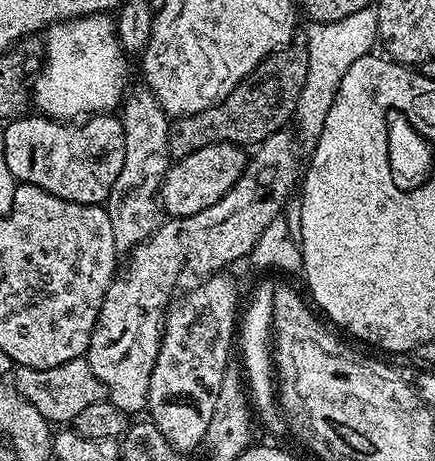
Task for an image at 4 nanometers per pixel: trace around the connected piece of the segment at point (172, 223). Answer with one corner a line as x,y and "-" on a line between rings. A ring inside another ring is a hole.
280,131
274,133
272,137
267,137
261,144
254,150
253,156
247,162
247,170
241,175
241,179
237,179
237,183
230,189
227,194
220,199
217,203
213,203
213,207
205,207
201,211
197,211
193,215
188,217
172,217
164,220
163,224
160,225
158,231
149,238
148,241
142,241
139,245
135,246
129,254
129,260
131,262
127,265
127,270
122,270
121,275
116,276
115,280
112,281
109,291
105,295
103,300
103,306
99,312
99,323
96,325
95,330
91,332
91,342
87,348
85,359
89,363
89,367
93,367
93,375
97,375
97,379
105,390
106,400
111,401
117,407
121,407
121,411
125,411
129,415
139,415
135,413
144,412
147,409
147,396
149,395
149,375
153,375
153,363
157,363
157,355
159,354
159,348
161,347
161,339
163,338
163,319
164,316
173,300
176,296
175,288
179,285
179,276
183,273
183,268
186,265
195,264
195,269
199,272
199,275
210,275
226,270
227,265
231,265
234,261
250,258
253,247
257,243
257,239
261,239
261,231
265,231
265,227
269,227
269,223
280,220
281,214
279,213
283,209
283,204
287,201
287,196
291,193
291,188
296,188
297,182
301,177
301,161
299,165
299,157
295,154
295,145
297,141
294,136
291,137
287,134
287,131

